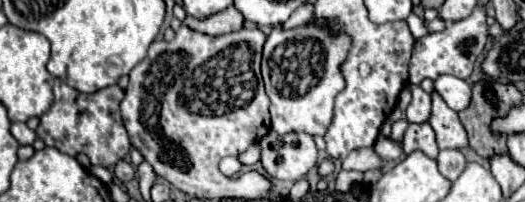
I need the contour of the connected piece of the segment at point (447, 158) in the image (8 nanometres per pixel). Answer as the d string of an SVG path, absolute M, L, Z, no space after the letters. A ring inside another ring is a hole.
M440 150L440 154L438 154L438 168L452 182L464 172L466 164L468 162L460 150Z

